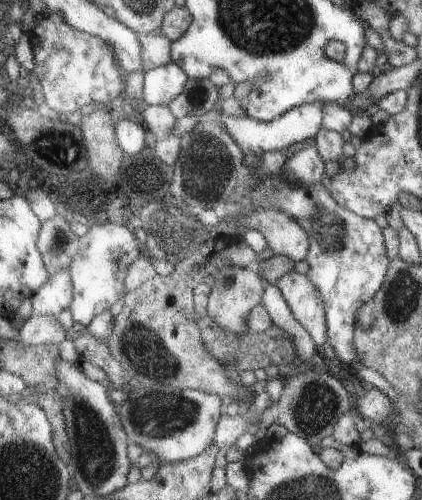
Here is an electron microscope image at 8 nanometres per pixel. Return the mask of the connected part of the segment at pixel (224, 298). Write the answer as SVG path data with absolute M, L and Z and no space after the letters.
M224 262L212 277L213 285L211 286L212 291L209 295L207 312L227 332L232 332L237 336L245 334L249 331L247 329L249 313L262 303L262 296L265 292L264 279L258 273L257 268L239 268L230 262Z

